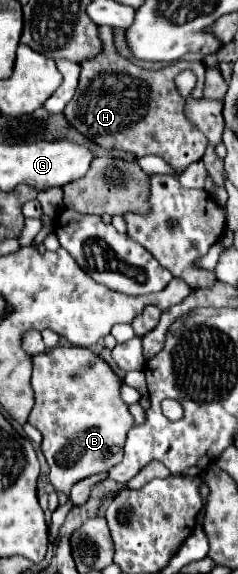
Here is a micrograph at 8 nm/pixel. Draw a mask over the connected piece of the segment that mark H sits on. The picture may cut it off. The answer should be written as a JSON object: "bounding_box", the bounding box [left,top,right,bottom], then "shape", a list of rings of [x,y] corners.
{"bounding_box":[63,27,207,173],"shape":[[[99,27],[99,39],[101,53],[81,61],[77,93],[63,111],[67,123],[103,149],[127,151],[135,157],[159,155],[177,173],[193,161],[199,161],[207,149],[207,141],[205,135],[201,135],[199,129],[193,127],[185,117],[185,97],[177,93],[175,77],[181,71],[191,69],[197,75],[197,85],[191,91],[191,97],[199,99],[203,97],[205,65],[201,61],[177,61],[163,69],[147,71],[117,55],[111,27]]]}

